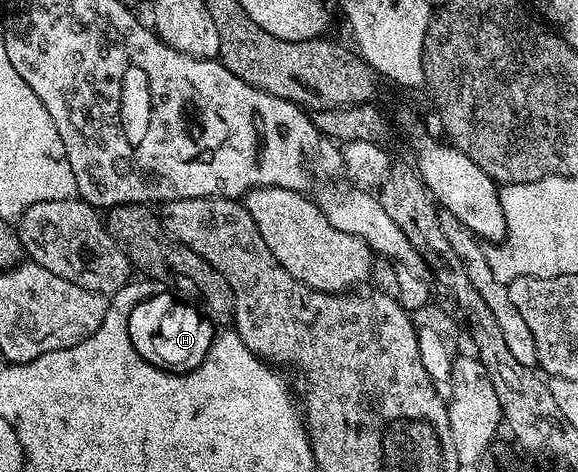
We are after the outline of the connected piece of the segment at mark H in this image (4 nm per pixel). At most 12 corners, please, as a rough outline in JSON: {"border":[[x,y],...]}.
{"border":[[168,292],[127,318],[144,361],[177,374],[209,353],[216,326]]}

